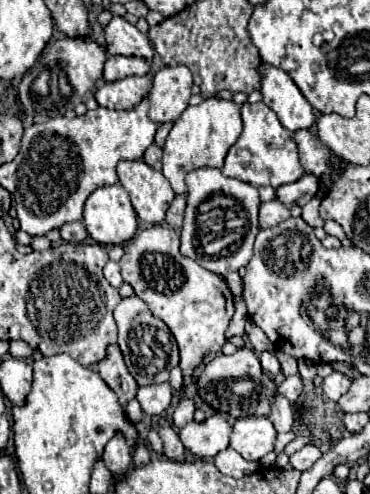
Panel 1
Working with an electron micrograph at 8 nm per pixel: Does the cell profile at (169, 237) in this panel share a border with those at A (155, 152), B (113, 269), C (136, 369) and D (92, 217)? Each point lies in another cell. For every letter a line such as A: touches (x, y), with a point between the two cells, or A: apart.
A: apart
B: touches (120, 272)
C: touches (163, 322)
D: touches (130, 238)

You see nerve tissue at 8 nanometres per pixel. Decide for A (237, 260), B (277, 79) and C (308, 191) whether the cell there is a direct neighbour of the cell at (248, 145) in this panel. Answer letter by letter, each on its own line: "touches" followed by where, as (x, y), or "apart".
A: touches (238, 179)
B: touches (277, 117)
C: touches (290, 182)

